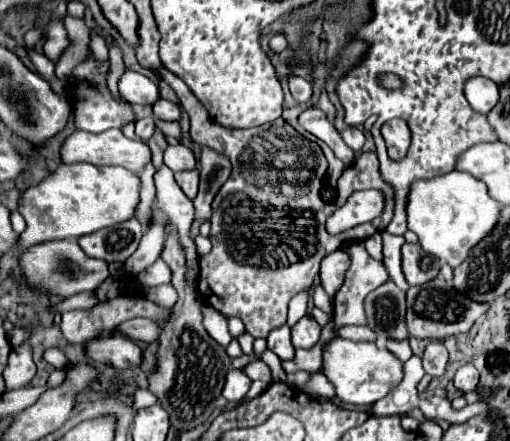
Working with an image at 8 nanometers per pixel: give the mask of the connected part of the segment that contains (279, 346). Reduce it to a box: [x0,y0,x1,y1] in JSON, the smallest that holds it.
[268,325,294,361]

